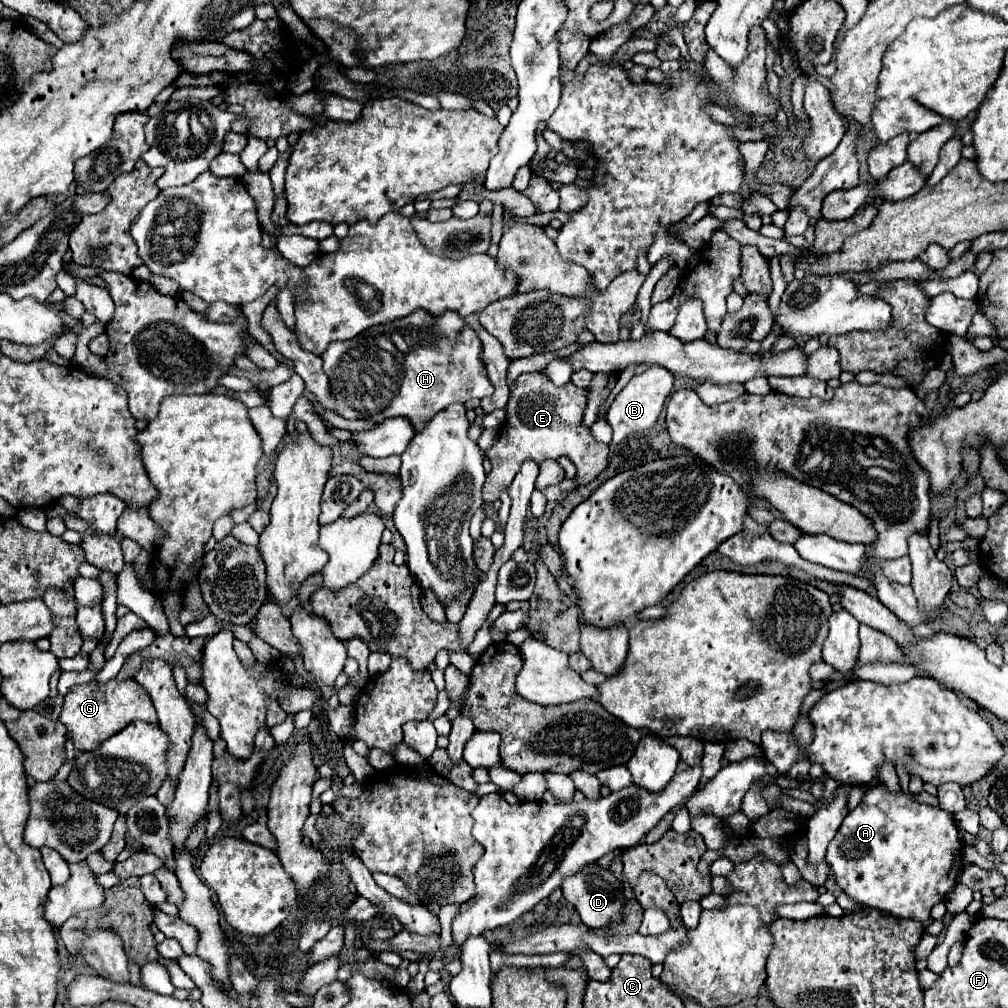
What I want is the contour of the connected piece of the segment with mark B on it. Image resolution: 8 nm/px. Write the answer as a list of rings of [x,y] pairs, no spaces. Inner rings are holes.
[[[650,365],[642,375],[634,375],[628,381],[628,385],[616,395],[616,399],[612,401],[608,415],[606,415],[606,419],[614,431],[612,443],[620,443],[624,437],[628,437],[632,433],[650,429],[658,421],[658,417],[664,409],[664,401],[672,393],[672,387],[674,387],[674,375],[660,365]]]

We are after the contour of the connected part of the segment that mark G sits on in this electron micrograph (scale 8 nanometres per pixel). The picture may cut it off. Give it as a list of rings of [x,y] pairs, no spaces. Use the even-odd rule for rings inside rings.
[[[108,681],[108,683],[86,683],[72,687],[64,697],[64,709],[60,713],[60,721],[66,725],[68,735],[78,751],[94,751],[106,737],[122,731],[132,721],[142,719],[148,723],[158,723],[156,709],[152,705],[150,695],[144,691],[140,683],[130,681]]]

